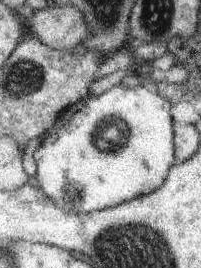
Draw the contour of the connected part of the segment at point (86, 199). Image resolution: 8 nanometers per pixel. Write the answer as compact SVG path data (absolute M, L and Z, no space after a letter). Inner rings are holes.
M151 81L136 87L117 84L102 95L89 94L76 105L70 106L57 119L55 126L43 136L40 145L35 146L33 156L37 164L36 177L45 196L66 213L81 214L119 206L159 190L177 160L176 134L173 128L175 123L169 110L171 103L156 93Z

